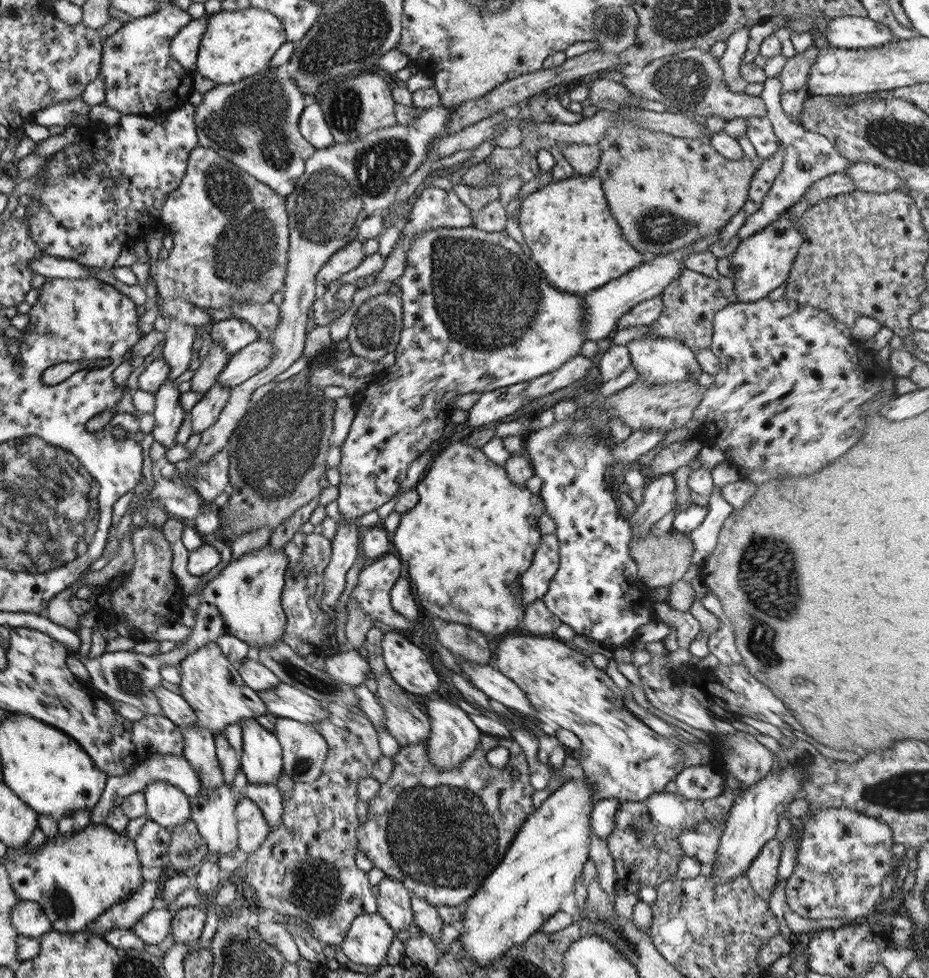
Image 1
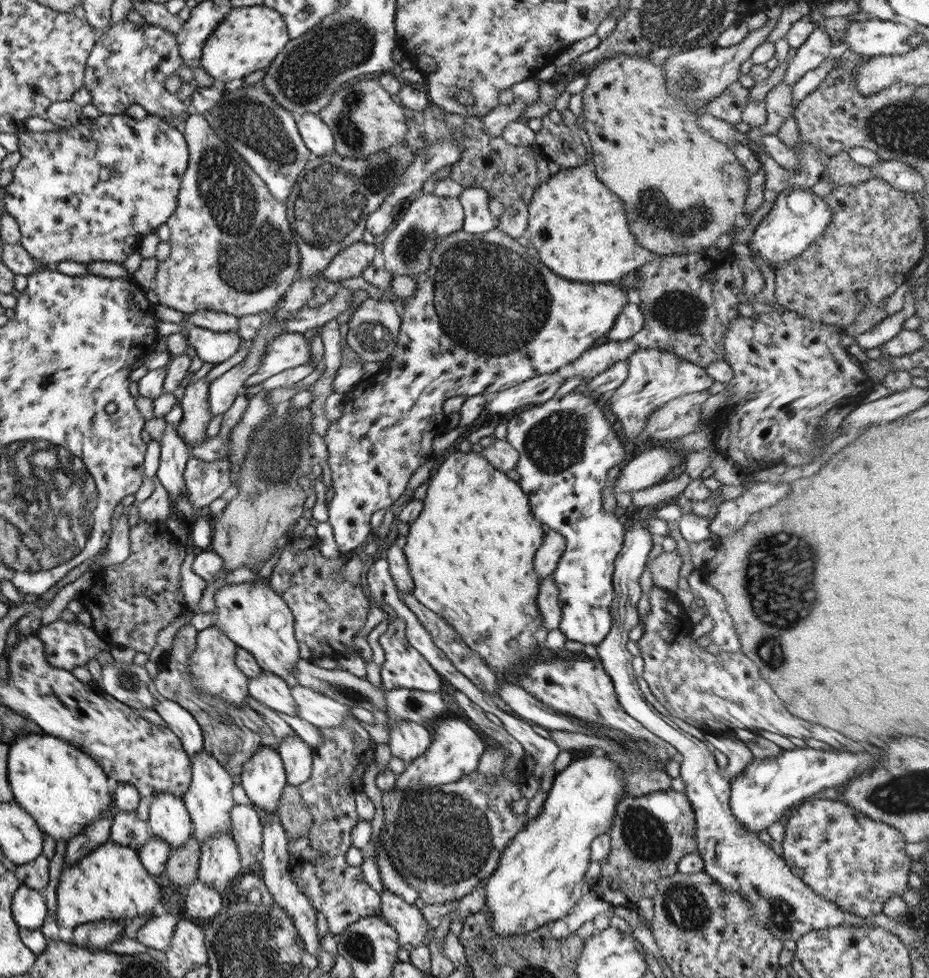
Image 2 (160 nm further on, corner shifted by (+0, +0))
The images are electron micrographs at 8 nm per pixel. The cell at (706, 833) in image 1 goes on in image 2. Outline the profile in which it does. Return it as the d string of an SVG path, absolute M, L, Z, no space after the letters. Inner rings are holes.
M659 503L652 508L644 509L638 518L633 518L631 526L624 529L623 542L621 550L614 558L612 580L614 590L614 597L612 605L610 606L610 615L612 616L612 625L609 632L603 637L599 644L595 645L597 656L601 661L603 670L610 676L618 703L622 709L631 718L634 718L641 726L644 726L651 734L657 735L661 740L668 742L675 748L678 759L680 760L680 777L685 786L684 796L689 800L695 812L695 827L694 830L694 844L696 846L695 853L701 858L703 862L703 869L710 877L718 883L722 888L726 888L734 894L738 894L741 898L746 898L752 906L752 914L759 925L765 925L765 929L769 934L773 935L781 941L792 940L797 941L802 935L807 932L835 927L865 927L873 928L865 924L863 918L858 917L857 914L842 911L838 909L837 905L826 901L823 897L816 895L804 882L801 882L797 875L793 875L789 866L785 864L782 858L777 857L775 852L771 850L769 845L753 836L749 830L745 833L743 828L735 822L733 814L728 805L730 788L729 784L723 777L715 763L713 754L703 745L703 741L695 739L689 733L685 733L679 729L677 725L671 722L670 719L664 717L643 698L635 677L633 676L633 669L631 669L631 654L625 649L625 642L628 640L628 632L635 626L638 626L640 619L637 615L637 600L641 598L641 588L639 586L639 576L643 572L647 562L647 554L651 550L651 534L646 531L646 520L654 517L649 512L659 509L663 504Z

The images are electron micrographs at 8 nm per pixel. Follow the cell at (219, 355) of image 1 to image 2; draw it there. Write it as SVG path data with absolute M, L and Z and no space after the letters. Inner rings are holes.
M202 371L185 387L183 397L178 400L182 418L175 429L188 448L206 440L204 432L212 417L207 395L209 385Z

